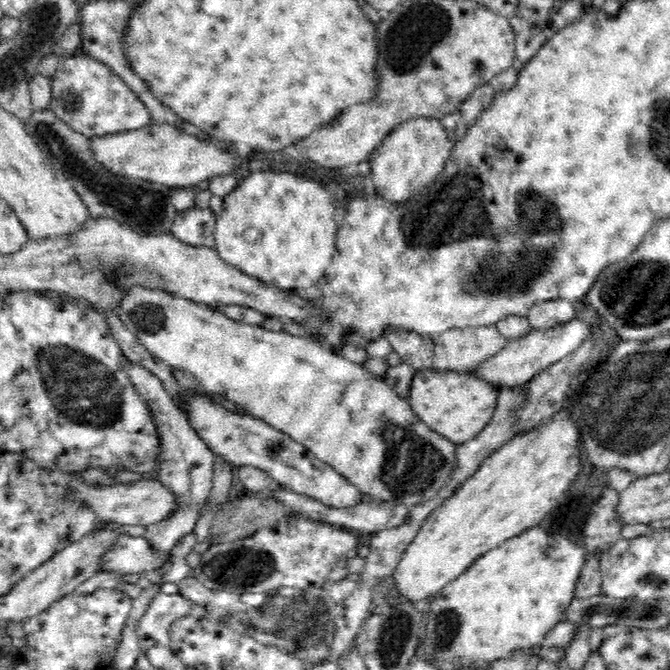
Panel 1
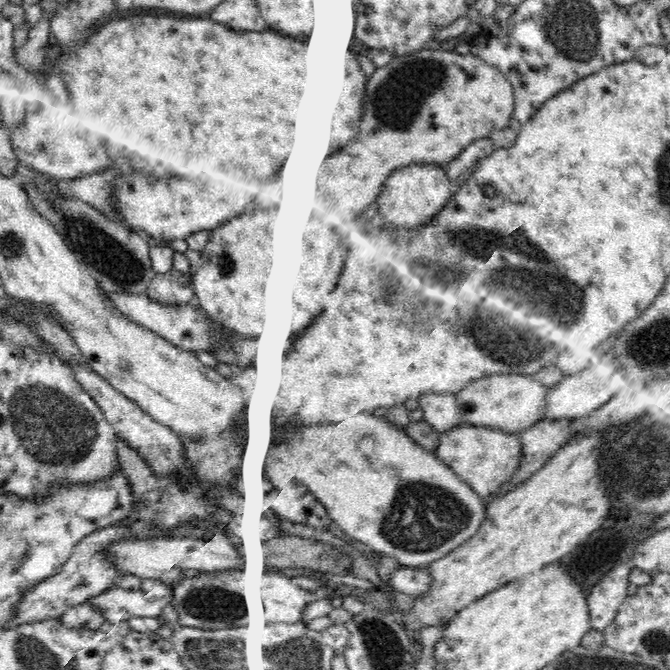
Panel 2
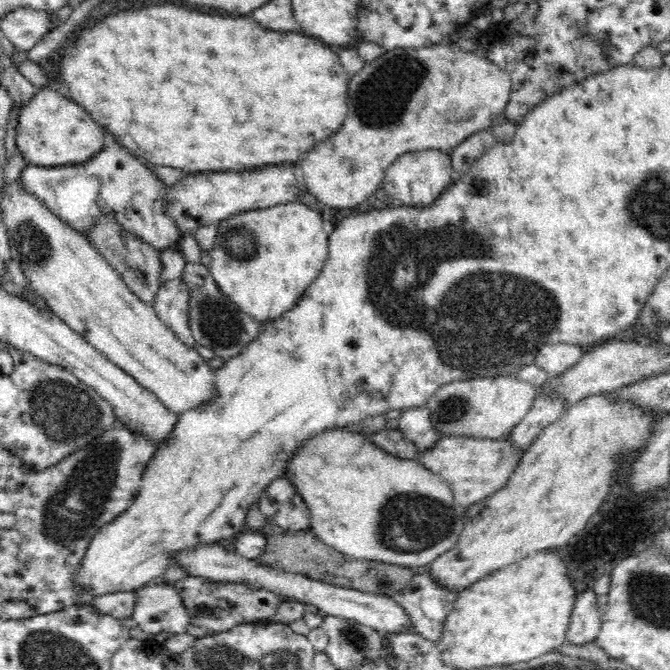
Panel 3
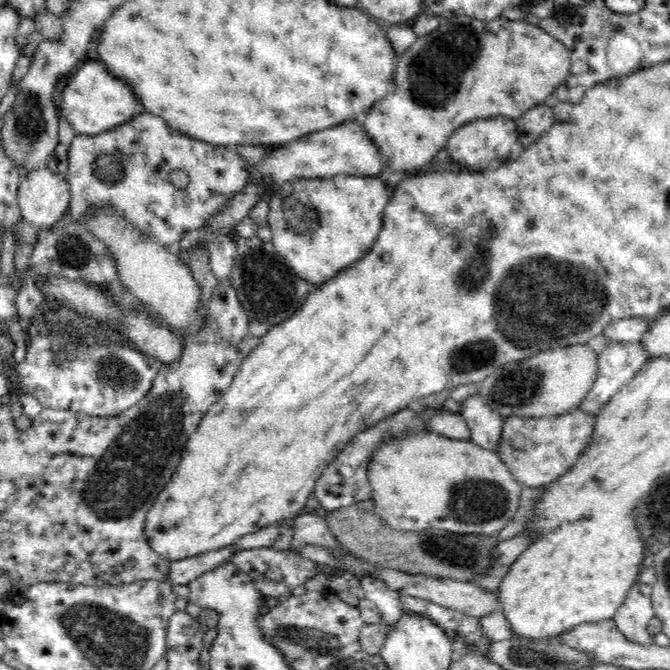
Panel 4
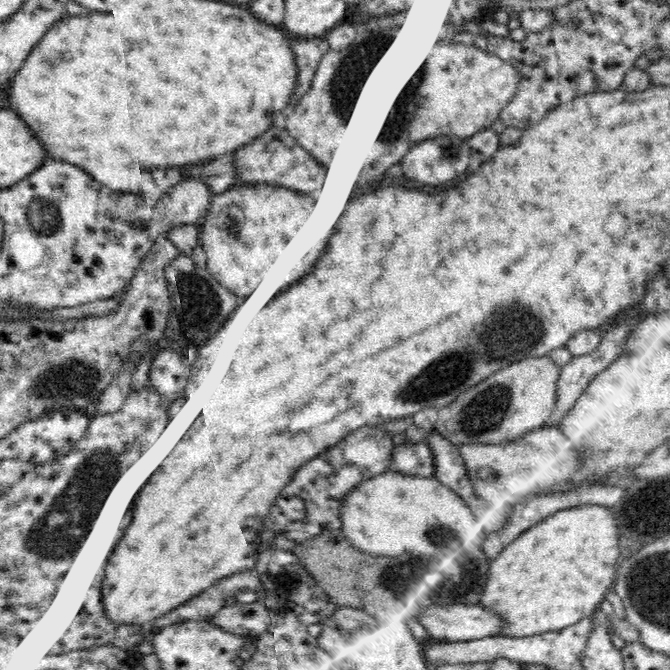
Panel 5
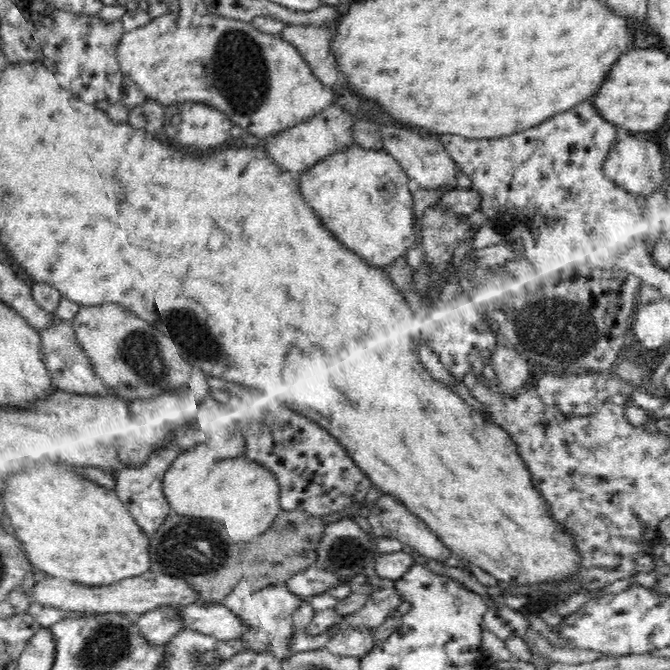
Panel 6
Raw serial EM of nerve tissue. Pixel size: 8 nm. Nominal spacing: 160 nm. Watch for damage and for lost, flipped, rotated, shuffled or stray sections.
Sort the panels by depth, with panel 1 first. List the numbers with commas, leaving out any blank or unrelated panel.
1, 2, 3, 4, 5, 6

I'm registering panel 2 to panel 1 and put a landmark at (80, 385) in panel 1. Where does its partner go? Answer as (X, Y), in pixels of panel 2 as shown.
(52, 427)

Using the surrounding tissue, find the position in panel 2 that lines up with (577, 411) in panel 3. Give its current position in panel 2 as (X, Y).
(611, 408)

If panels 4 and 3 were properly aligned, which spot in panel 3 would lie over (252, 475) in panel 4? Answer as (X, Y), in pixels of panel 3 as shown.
(201, 505)

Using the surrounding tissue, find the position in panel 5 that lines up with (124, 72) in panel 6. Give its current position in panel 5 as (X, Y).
(512, 99)

